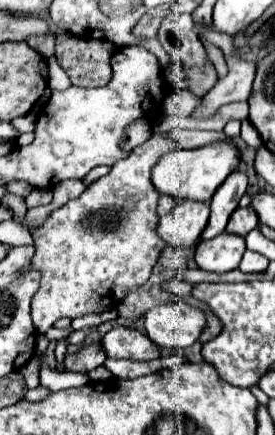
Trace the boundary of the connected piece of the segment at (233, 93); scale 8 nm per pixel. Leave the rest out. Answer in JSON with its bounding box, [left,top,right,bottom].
[191,25,255,119]

